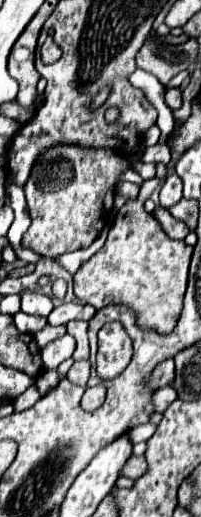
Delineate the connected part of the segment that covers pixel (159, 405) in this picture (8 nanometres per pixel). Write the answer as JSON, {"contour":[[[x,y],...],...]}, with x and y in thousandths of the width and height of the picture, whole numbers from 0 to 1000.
{"contour":[[[826,747],[826,750],[796,750],[786,758],[766,758],[756,766],[756,781],[766,781],[766,797],[816,797],[836,789],[846,778],[876,774],[876,762],[856,754],[856,747]]]}

